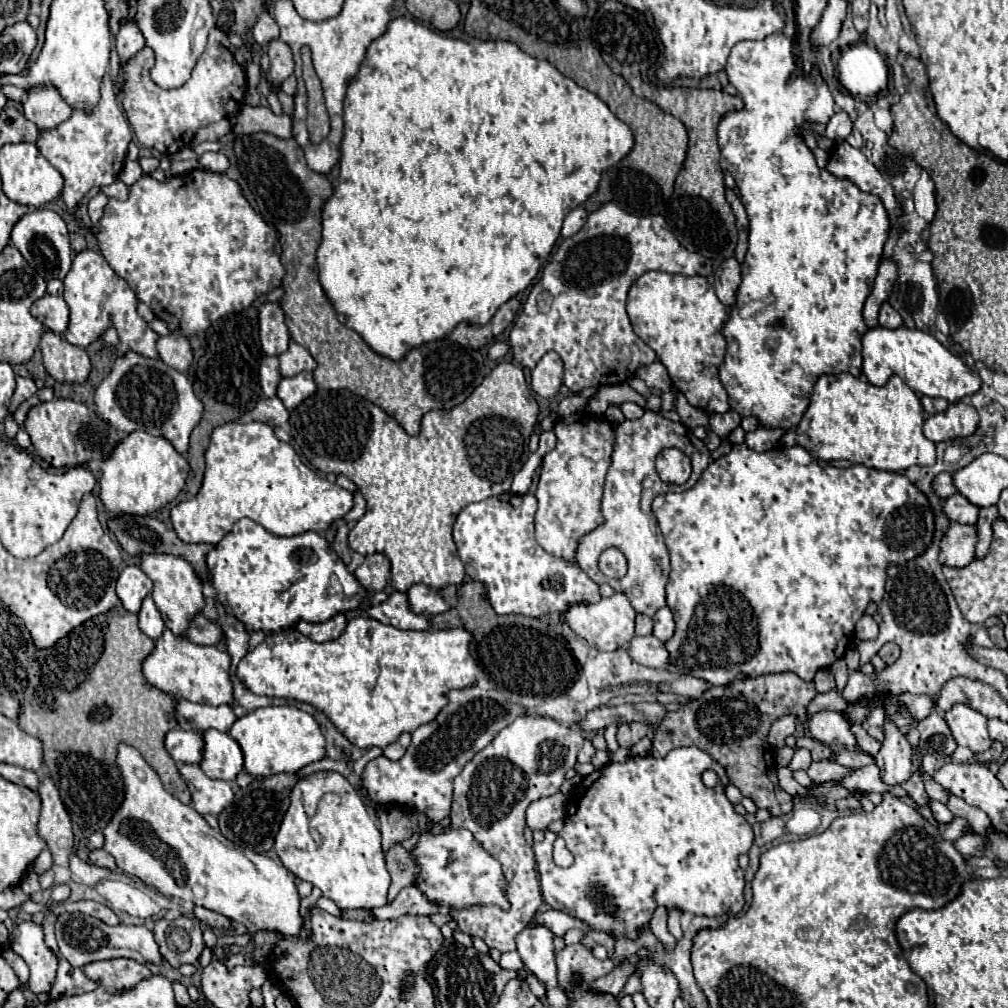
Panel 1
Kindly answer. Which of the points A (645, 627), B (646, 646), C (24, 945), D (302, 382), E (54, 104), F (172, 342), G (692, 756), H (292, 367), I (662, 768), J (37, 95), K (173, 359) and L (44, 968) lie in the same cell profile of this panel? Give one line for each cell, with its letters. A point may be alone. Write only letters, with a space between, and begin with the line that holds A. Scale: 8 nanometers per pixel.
A
B
C L
D
E J
F K
G I
H

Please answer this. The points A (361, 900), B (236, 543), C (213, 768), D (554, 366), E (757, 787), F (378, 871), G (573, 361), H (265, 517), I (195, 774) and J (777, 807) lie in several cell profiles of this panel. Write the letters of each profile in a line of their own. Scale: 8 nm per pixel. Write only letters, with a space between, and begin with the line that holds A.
A F
B
C
D
E J
G
H
I

